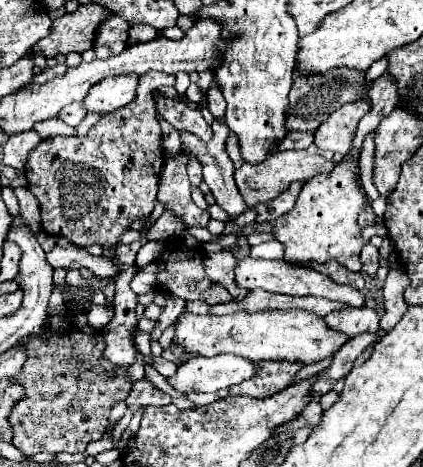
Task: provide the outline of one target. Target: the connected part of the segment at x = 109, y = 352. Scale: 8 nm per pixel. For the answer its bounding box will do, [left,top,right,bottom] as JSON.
[103,265,139,367]

